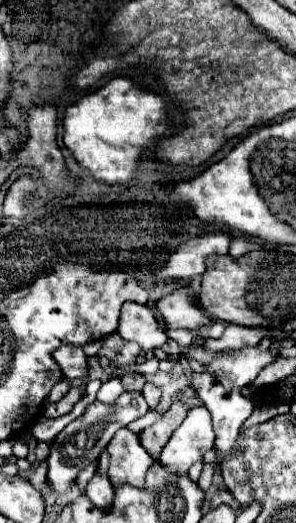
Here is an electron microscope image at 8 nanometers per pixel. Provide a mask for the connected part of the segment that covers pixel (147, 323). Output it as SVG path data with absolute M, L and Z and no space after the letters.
M133 301L123 303L117 333L125 341L139 343L143 351L159 349L167 341L167 335L159 327L153 311L147 305L139 305Z

